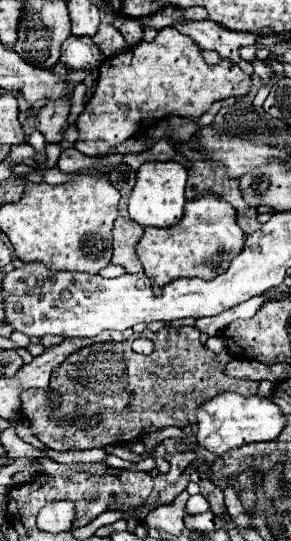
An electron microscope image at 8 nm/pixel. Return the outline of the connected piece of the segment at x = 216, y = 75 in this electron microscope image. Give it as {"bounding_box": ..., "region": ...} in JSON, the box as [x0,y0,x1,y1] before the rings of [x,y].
{"bounding_box":[75,28,251,156],"region":[[[163,28],[153,42],[143,40],[101,64],[95,92],[75,124],[79,128],[75,148],[87,156],[107,154],[113,146],[135,136],[151,120],[167,114],[197,120],[215,100],[245,96],[249,88],[251,78],[237,64],[225,58],[217,64],[207,64],[201,46],[191,36],[175,28]]]}

